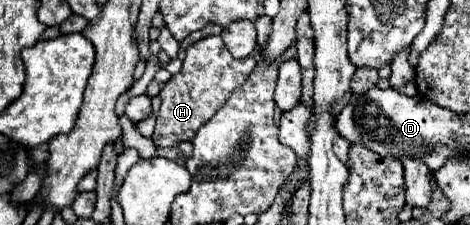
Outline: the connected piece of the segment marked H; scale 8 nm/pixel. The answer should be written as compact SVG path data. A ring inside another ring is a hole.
M210 35L186 49L186 57L180 73L176 73L160 91L162 105L156 117L156 129L152 141L158 147L174 147L180 141L192 141L202 125L206 125L236 91L246 77L256 67L254 57L246 57L242 61L234 59L226 49L220 35Z

